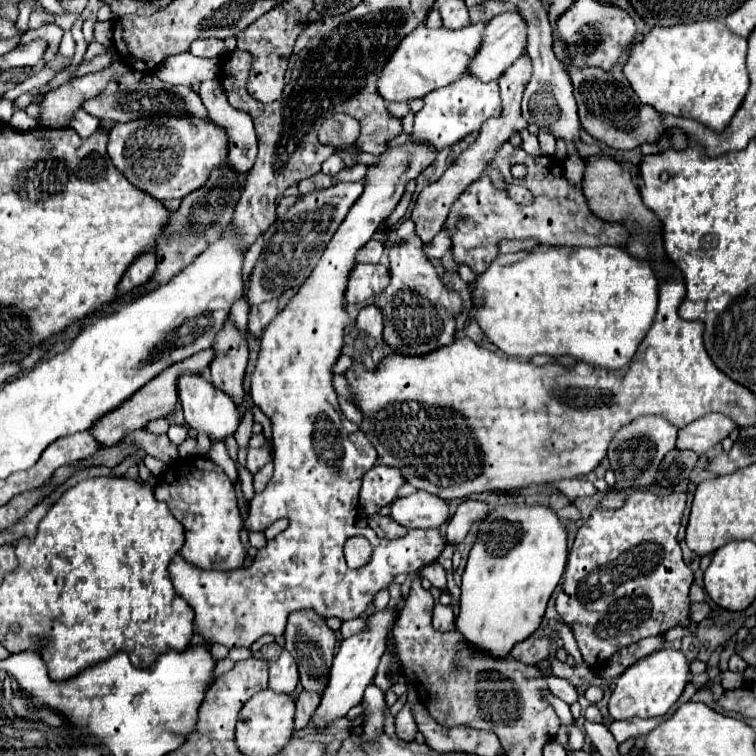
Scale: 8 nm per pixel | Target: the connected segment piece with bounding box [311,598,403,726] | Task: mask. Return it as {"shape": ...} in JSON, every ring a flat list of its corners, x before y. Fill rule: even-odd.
{"shape":[[399,598,399,602,393,608,385,606,383,610,373,612,365,620,367,626,359,634,353,634,351,638,345,638,341,642,339,652,335,654,335,660,333,660,333,666,331,666,331,672,329,672,329,684,327,684,323,696,321,696,321,704,319,704,317,712,313,714,311,722,315,722,317,726,325,726,325,722,331,722,335,718,345,716,353,706,357,706,361,702,363,692,365,692,365,686,371,684,371,680,375,676,379,658,383,656,383,650,387,646,389,632,391,632,395,620,397,620,397,614,399,614,401,604,403,604,403,598]]}

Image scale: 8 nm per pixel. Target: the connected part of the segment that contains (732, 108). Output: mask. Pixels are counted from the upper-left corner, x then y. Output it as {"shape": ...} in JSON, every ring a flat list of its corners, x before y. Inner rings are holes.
{"shape":[[703,20,671,28,653,28,641,42,633,46,631,56,623,66,623,72,643,104,653,106,661,114,691,118,715,132,723,132,729,126,737,108,741,106,751,84,745,58,747,58,747,38,731,34,731,30,727,30,727,24,719,20]]}

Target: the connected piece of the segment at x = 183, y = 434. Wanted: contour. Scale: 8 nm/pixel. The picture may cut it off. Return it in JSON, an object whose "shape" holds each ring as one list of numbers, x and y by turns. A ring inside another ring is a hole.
{"shape":[[171,426,169,428,169,432,167,432,167,436,169,436,169,440,175,444,175,446,179,446,185,438,187,438,187,428,185,426]]}

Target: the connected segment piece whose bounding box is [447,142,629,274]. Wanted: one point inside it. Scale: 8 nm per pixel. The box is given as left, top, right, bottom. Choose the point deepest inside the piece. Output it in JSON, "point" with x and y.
{"point":[560,215]}

